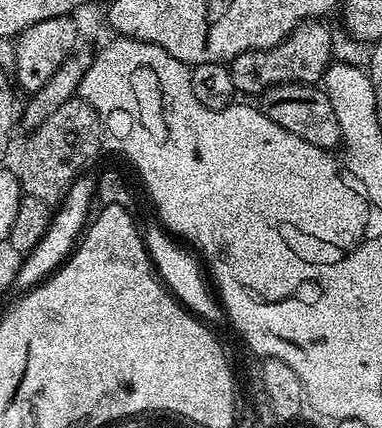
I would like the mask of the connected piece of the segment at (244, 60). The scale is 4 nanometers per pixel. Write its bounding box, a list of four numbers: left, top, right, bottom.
[228,18,334,97]

